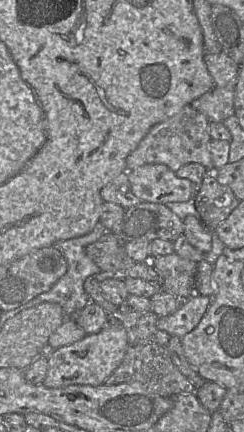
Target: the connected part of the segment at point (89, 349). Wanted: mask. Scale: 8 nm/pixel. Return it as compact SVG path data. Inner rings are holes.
M106 324L96 334L86 334L75 343L46 352L48 372L43 385L48 388L62 388L70 385L99 386L122 363L128 346L127 332L122 326Z

